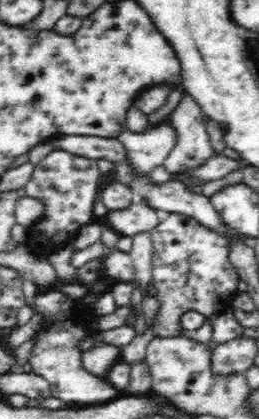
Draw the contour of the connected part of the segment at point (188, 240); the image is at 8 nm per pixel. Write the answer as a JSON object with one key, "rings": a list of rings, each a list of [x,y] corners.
{"rings":[[[179,213],[165,214],[160,220],[159,226],[151,231],[153,241],[153,264],[152,264],[152,285],[155,287],[159,310],[155,315],[152,324],[154,336],[157,337],[181,337],[183,336],[183,327],[181,327],[181,317],[187,311],[196,311],[204,317],[217,315],[223,307],[227,307],[229,302],[233,301],[233,296],[237,293],[239,283],[239,274],[236,268],[231,264],[229,253],[230,245],[225,238],[215,234],[203,224],[189,216]]]}

